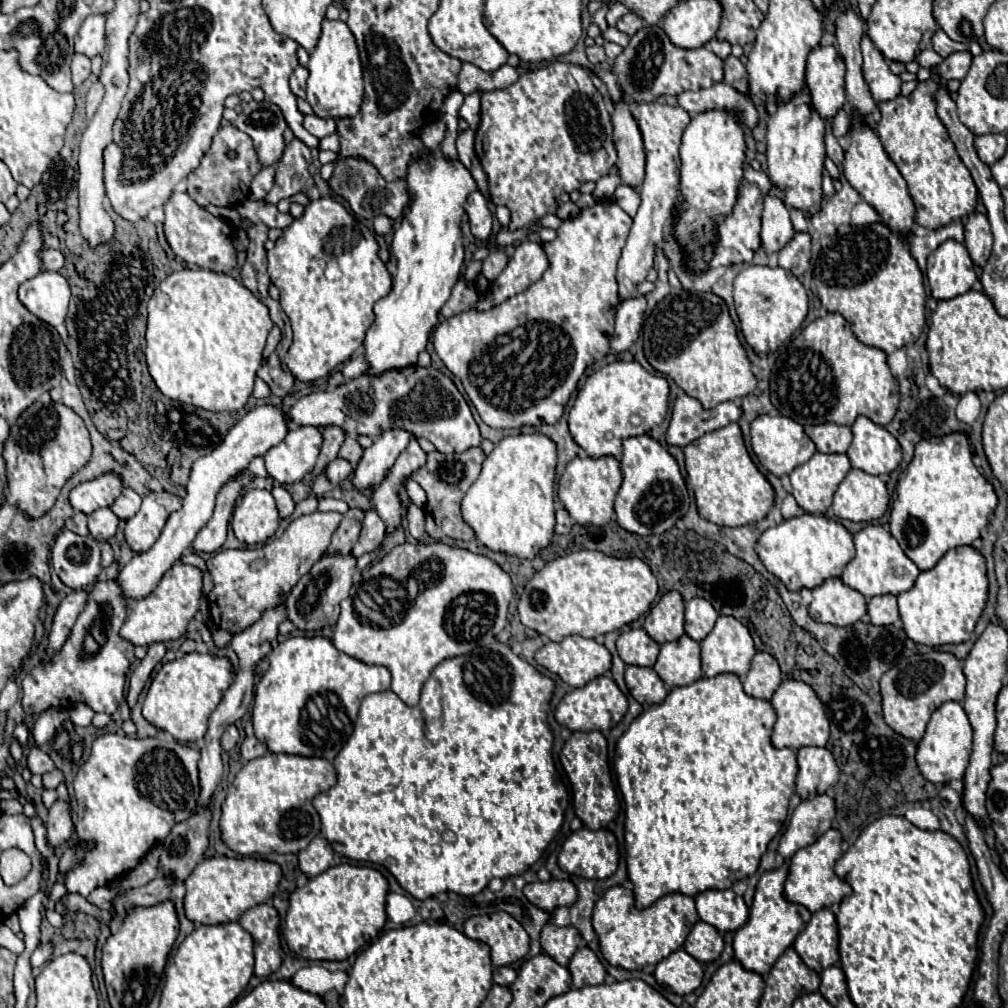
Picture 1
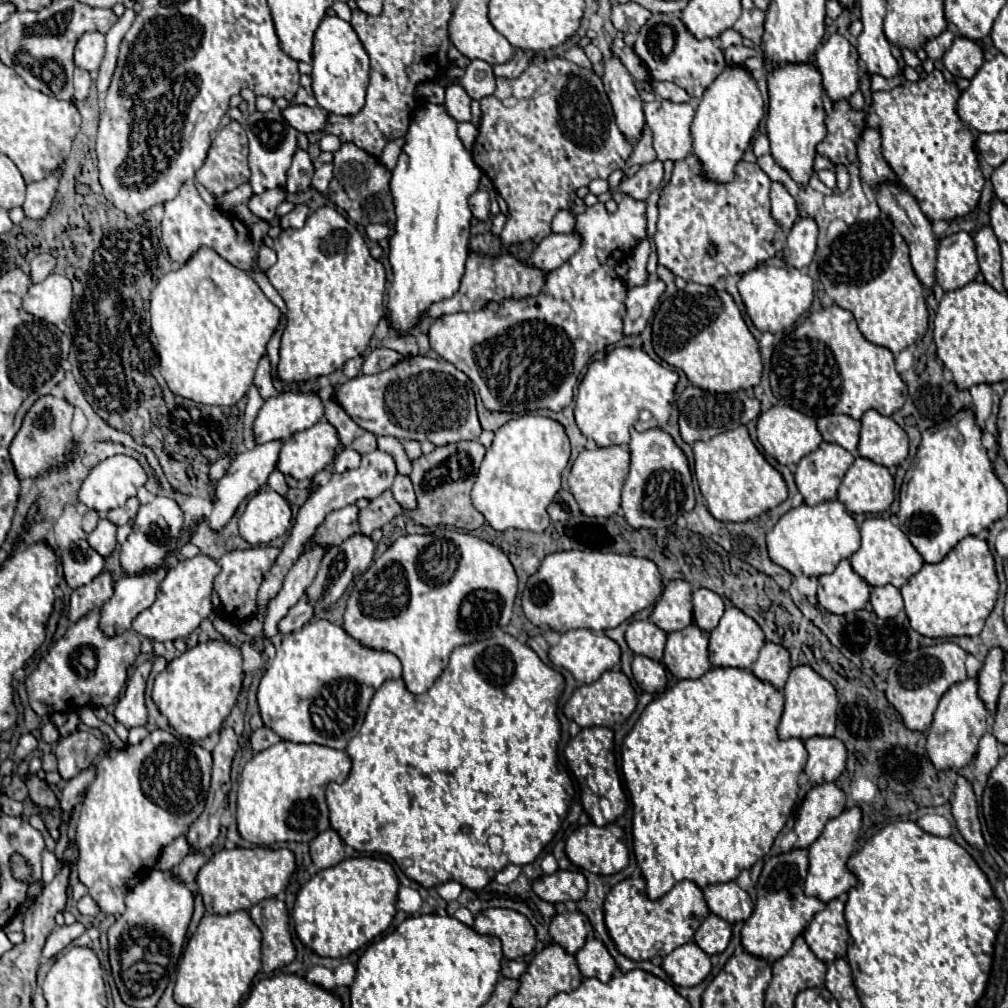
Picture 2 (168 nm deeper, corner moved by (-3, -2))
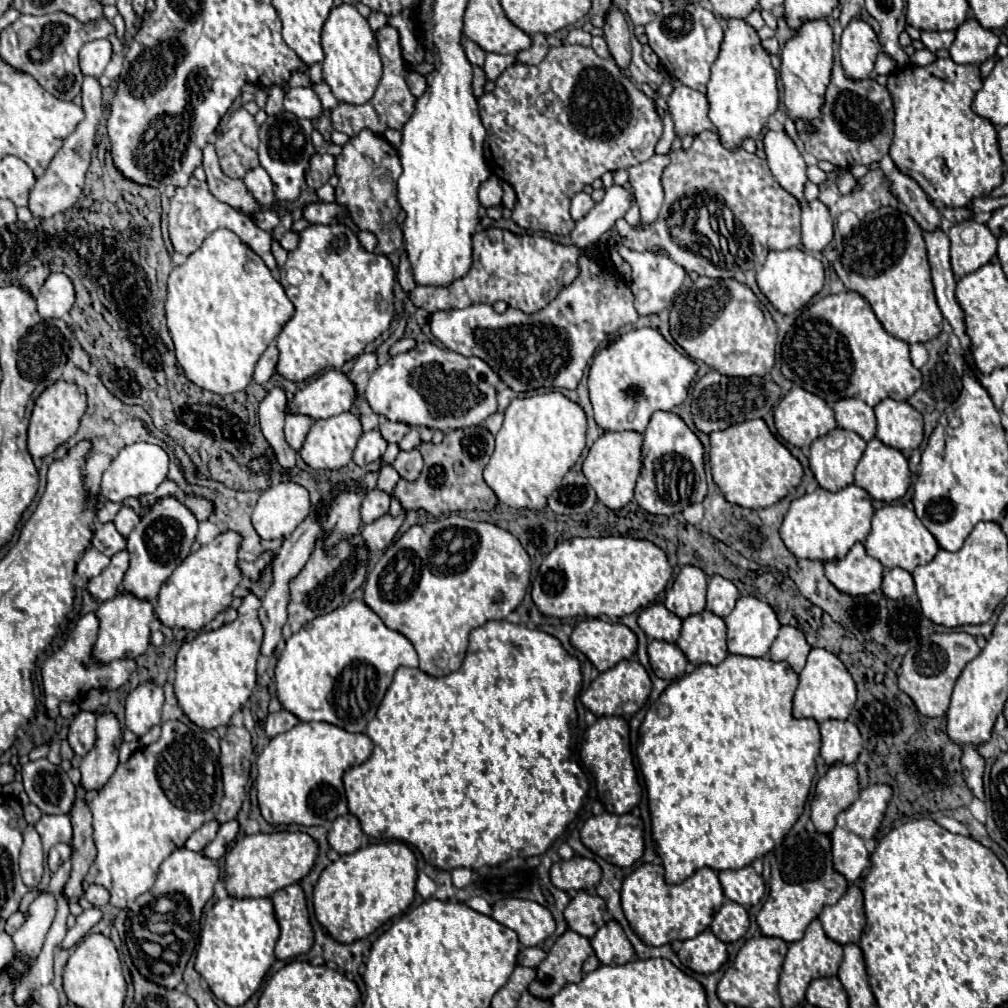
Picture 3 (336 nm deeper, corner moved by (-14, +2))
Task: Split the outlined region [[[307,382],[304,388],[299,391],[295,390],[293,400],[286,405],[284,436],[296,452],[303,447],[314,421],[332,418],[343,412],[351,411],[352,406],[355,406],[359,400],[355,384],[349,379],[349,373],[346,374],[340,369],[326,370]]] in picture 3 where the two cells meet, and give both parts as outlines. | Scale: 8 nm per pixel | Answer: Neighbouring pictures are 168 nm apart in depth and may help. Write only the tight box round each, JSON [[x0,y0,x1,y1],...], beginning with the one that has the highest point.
[[286,369,359,421],[284,411,314,452]]

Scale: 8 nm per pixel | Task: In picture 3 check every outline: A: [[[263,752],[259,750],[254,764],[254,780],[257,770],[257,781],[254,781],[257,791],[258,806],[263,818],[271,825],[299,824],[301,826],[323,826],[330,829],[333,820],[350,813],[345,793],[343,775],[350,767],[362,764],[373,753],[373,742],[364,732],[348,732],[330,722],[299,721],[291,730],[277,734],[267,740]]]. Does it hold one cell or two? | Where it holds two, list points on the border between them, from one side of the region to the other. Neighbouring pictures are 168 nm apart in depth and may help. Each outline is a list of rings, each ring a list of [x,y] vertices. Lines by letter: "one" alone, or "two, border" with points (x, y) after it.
A: one

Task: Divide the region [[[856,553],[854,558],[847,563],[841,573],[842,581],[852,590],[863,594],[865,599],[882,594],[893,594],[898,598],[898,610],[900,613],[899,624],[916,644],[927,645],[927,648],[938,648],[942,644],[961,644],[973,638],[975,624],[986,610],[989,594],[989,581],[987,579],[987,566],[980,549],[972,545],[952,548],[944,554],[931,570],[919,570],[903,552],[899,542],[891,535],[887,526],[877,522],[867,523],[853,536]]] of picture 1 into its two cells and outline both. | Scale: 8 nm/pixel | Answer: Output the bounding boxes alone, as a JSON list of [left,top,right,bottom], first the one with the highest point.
[[841,522,922,599],[898,545,989,648]]

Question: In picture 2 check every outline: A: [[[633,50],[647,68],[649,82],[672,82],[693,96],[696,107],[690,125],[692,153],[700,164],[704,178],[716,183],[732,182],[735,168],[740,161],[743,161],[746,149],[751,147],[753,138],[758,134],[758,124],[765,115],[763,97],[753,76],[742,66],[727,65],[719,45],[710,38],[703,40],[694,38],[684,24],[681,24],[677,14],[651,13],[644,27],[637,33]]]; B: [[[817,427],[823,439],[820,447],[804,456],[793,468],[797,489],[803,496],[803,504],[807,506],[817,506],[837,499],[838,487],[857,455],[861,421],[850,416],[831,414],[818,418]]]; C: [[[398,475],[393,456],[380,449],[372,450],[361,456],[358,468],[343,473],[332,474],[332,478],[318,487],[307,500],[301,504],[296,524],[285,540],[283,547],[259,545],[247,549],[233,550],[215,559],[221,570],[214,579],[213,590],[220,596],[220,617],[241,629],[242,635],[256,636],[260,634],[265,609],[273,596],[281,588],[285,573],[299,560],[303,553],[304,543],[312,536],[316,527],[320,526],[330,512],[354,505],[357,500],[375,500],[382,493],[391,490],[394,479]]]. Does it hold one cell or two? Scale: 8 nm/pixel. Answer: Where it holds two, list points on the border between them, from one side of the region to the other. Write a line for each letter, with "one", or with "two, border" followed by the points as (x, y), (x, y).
A: two, border (726, 64), (710, 84), (696, 102)
B: two, border (823, 441), (837, 443), (855, 456)
C: two, border (281, 548), (272, 567), (259, 586), (257, 597), (258, 612), (241, 627)

